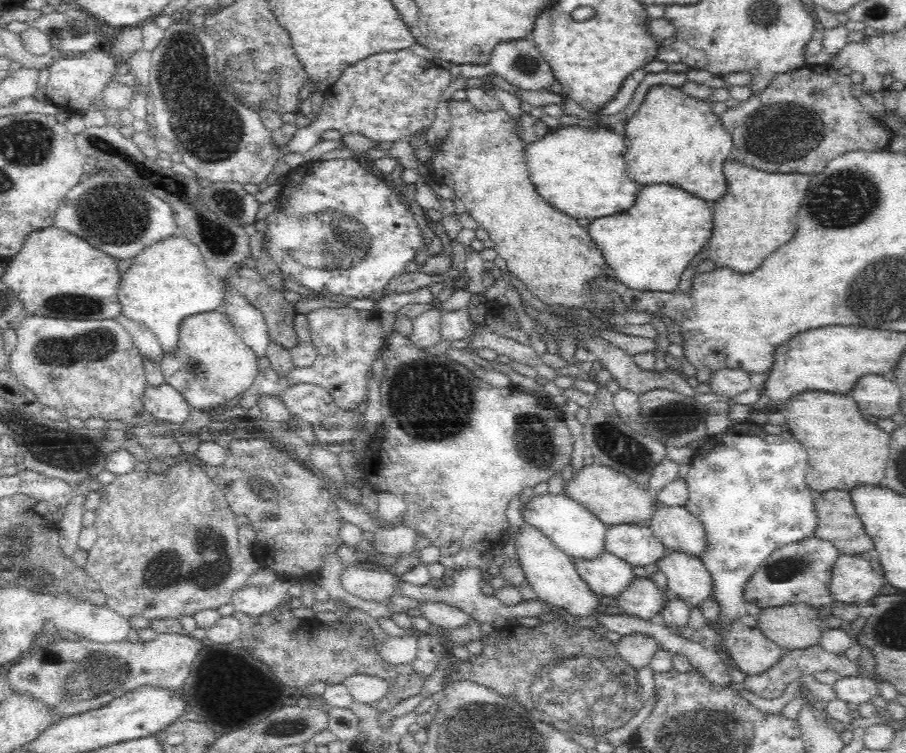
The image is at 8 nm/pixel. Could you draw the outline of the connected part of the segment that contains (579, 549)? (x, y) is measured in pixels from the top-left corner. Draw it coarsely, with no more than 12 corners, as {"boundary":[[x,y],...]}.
{"boundary":[[564,494],[534,495],[526,523],[573,560],[606,552],[603,523]]}

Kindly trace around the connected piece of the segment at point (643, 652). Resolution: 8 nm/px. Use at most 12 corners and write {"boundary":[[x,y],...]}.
{"boundary":[[622,636],[616,646],[634,669],[649,666],[659,649],[653,638]]}

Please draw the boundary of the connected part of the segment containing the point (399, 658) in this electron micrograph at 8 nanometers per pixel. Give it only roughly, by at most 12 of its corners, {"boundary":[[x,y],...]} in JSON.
{"boundary":[[417,633],[377,641],[383,662],[408,666],[416,660]]}

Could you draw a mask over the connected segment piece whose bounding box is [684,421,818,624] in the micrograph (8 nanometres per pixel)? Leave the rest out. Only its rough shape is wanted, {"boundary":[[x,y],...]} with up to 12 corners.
{"boundary":[[733,422],[704,439],[684,507],[719,624],[772,552],[815,534],[807,455]]}

